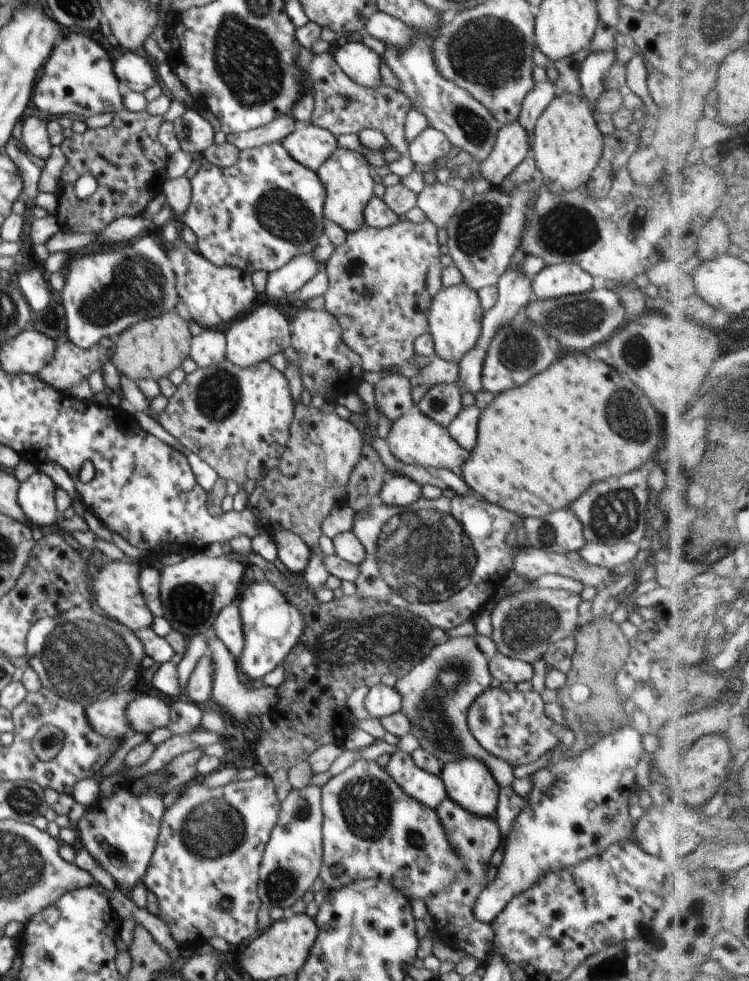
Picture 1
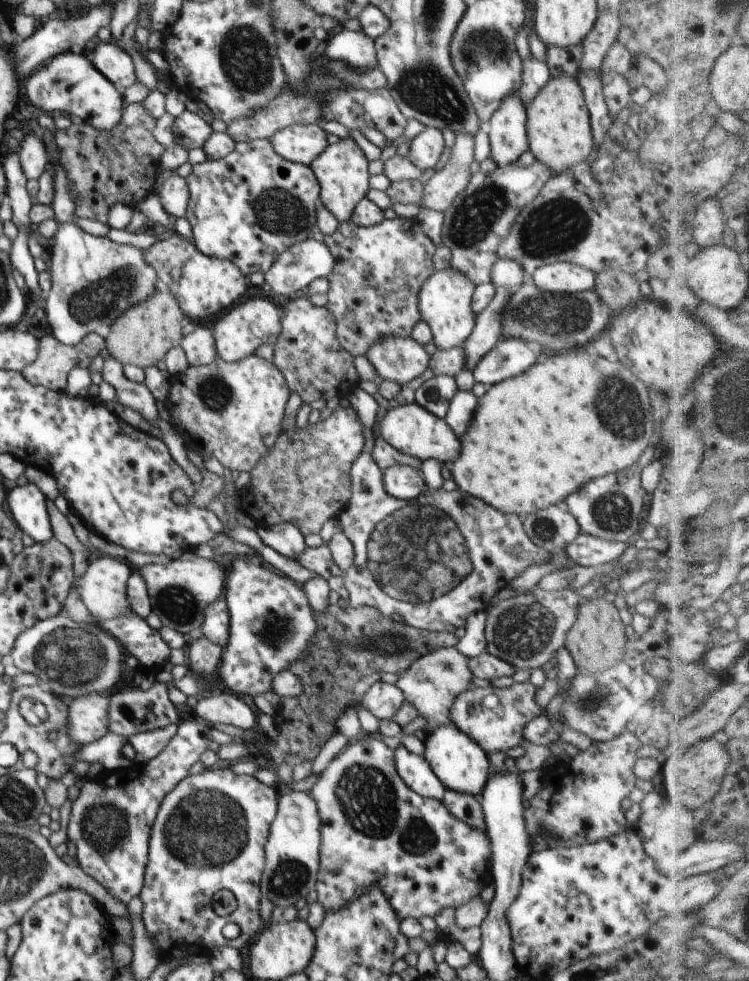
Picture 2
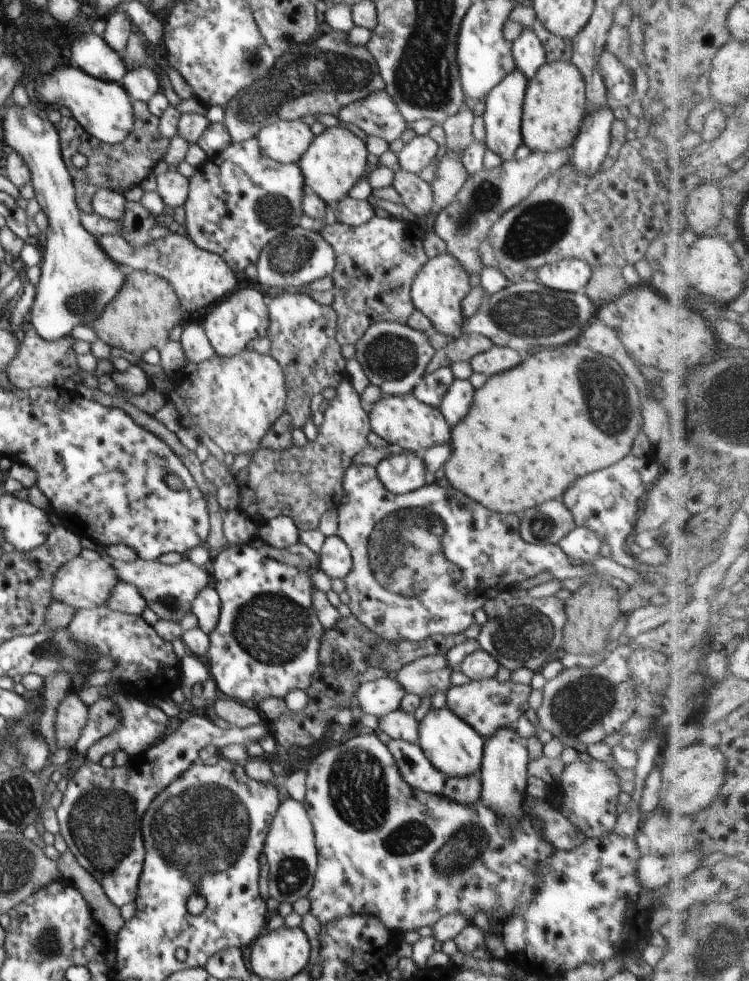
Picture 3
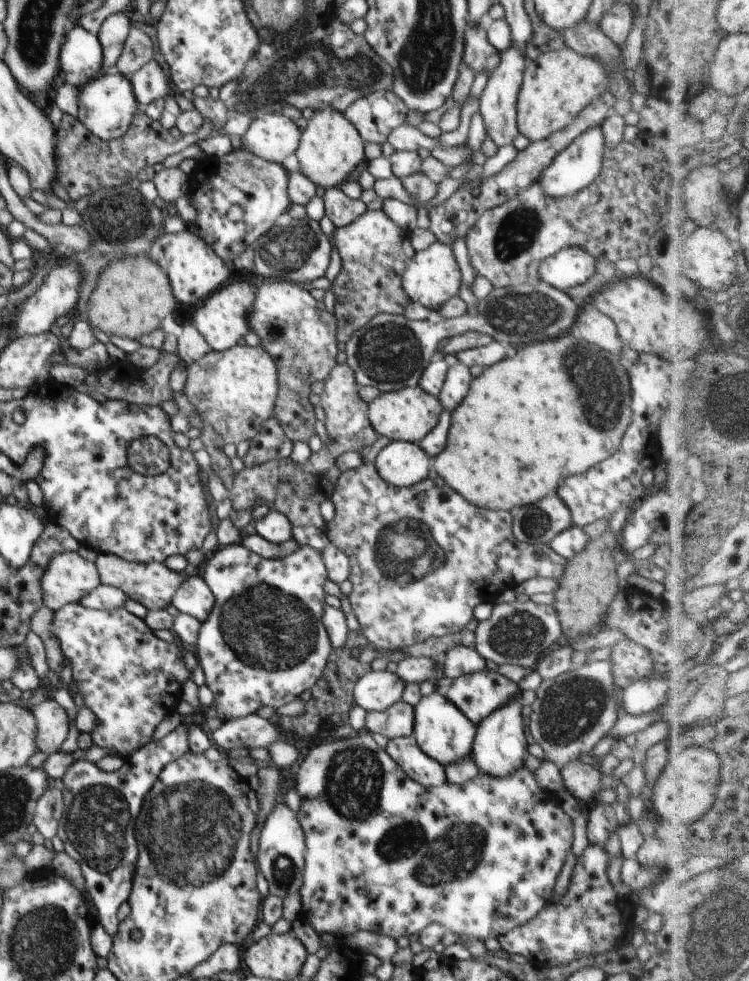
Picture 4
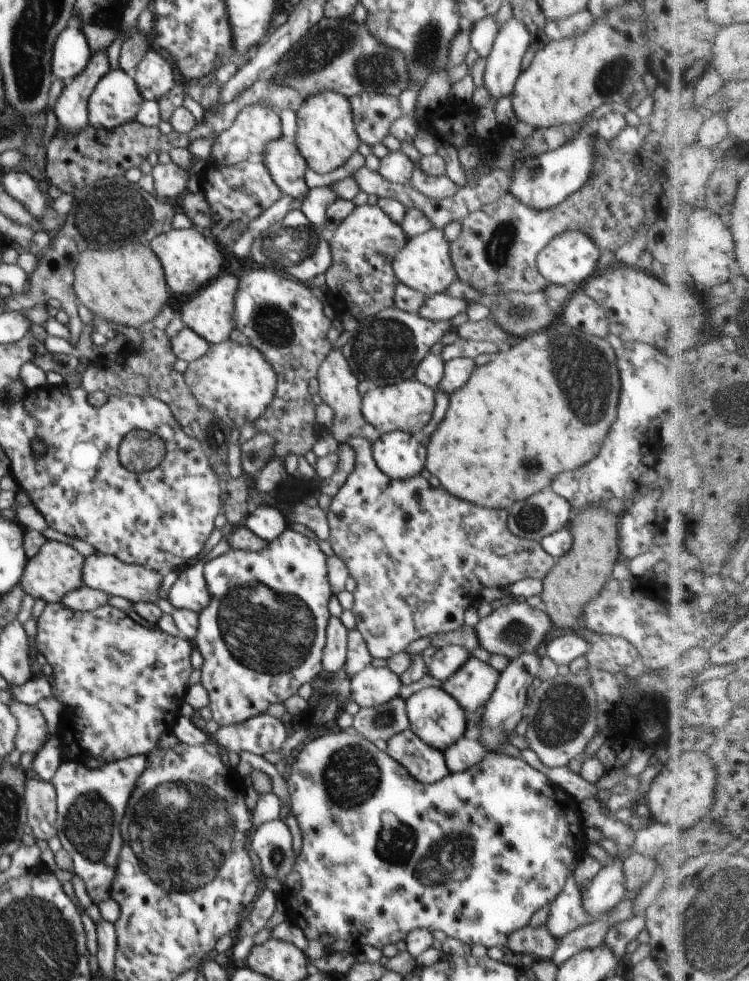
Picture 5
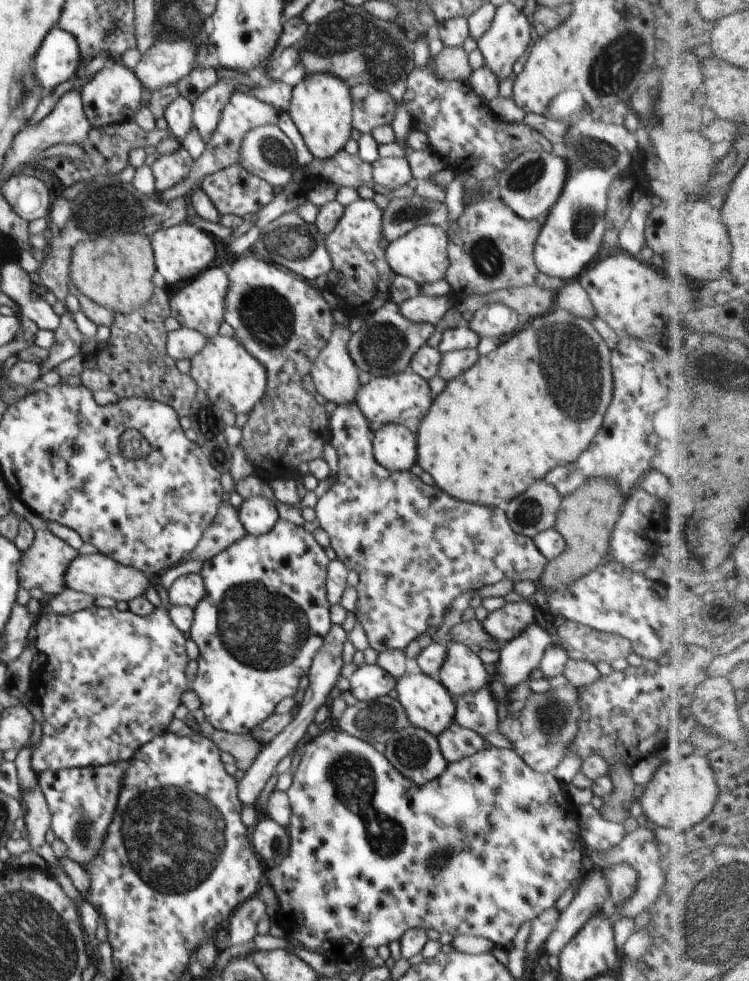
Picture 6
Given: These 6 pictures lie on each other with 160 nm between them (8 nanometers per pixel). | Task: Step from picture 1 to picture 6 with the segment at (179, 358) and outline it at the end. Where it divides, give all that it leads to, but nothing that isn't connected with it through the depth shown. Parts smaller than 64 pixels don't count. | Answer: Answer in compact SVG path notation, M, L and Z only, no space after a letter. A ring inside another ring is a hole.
M116 232L110 237L91 236L78 242L71 256L69 278L86 298L110 312L125 313L142 308L154 292L152 276L156 266L148 236L136 232Z

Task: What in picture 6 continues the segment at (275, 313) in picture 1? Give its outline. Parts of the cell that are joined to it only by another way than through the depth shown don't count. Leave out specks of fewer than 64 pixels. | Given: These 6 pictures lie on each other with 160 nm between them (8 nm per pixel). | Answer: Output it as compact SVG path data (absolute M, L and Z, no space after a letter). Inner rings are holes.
M208 268L205 272L198 274L193 280L188 281L178 292L169 298L171 316L174 317L182 327L187 327L200 332L206 338L219 335L220 324L224 319L225 299L229 288L227 272L220 268Z

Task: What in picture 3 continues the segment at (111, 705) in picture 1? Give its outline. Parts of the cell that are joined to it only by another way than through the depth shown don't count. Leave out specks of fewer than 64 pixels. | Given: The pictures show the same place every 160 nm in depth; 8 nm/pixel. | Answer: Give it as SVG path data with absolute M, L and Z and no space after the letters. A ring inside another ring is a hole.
M71 691L63 698L57 710L55 720L57 748L74 749L88 719L89 706L80 699L76 692Z

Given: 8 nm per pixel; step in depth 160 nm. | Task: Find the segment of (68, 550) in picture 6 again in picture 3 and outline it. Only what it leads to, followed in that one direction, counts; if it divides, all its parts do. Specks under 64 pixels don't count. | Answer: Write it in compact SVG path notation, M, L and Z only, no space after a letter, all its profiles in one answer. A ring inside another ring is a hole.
M103 554L97 561L89 561L83 557L74 557L65 562L54 577L53 598L66 603L75 609L91 609L106 606L113 588L118 584L115 568Z

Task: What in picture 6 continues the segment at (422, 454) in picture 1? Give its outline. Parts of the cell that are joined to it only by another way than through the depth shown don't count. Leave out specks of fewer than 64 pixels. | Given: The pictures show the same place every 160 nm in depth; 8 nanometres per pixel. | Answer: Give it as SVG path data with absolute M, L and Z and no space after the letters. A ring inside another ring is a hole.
M407 367L404 372L398 372L394 376L372 377L368 384L360 386L355 403L369 423L398 424L415 434L418 424L430 410L432 400L429 382Z

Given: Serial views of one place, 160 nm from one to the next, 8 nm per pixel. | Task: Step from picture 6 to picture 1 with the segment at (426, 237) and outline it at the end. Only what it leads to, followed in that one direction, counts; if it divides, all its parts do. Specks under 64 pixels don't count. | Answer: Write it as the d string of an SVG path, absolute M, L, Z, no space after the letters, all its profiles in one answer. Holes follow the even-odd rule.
M461 280L453 281L458 281L458 286L448 286L448 288L442 286L440 292L436 296L432 296L432 302L430 302L430 308L428 308L428 330L434 342L435 355L443 360L459 364L460 360L464 358L464 354L468 350L472 350L476 346L478 338L480 338L482 316L485 311L480 306L476 290L473 290Z

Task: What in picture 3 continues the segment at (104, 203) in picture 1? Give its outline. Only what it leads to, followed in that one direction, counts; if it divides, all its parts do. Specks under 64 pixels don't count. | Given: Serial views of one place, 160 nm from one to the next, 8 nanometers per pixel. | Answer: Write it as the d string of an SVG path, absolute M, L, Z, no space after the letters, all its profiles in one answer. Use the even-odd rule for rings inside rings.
M131 101L131 105L134 122L128 136L125 136L125 139L118 144L111 145L98 140L86 132L74 117L62 117L60 122L55 124L62 149L62 158L73 178L75 199L82 213L93 212L91 202L98 189L107 188L123 194L125 190L139 186L166 154L169 139L159 133L159 118L150 112L144 101ZM78 152L87 158L88 164L83 168L77 168L72 163L72 156Z

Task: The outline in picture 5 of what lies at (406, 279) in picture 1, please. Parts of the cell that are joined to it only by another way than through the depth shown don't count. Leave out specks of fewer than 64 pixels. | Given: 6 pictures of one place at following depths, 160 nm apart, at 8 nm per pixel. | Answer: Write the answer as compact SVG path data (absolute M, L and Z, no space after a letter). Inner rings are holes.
M377 205L356 206L352 213L334 230L329 248L332 265L324 274L325 289L342 298L348 306L360 306L366 315L375 315L383 309L395 307L394 292L398 284L393 270L394 256L402 250L408 237Z

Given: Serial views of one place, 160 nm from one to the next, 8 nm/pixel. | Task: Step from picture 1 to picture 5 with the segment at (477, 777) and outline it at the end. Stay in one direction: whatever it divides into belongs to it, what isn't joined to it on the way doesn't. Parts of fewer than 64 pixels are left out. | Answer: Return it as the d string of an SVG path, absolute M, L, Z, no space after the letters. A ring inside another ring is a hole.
M433 686L423 688L412 694L406 704L406 716L409 720L409 728L420 738L424 740L428 746L444 751L448 746L452 746L458 738L467 731L467 718L465 711L458 705L446 690L434 688Z

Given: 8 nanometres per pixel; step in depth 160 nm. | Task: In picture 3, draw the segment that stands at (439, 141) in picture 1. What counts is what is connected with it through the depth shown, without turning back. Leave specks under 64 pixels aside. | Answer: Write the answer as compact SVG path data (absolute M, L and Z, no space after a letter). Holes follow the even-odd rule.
M416 135L397 154L401 168L418 175L424 167L427 167L435 159L438 147L438 143L429 135Z

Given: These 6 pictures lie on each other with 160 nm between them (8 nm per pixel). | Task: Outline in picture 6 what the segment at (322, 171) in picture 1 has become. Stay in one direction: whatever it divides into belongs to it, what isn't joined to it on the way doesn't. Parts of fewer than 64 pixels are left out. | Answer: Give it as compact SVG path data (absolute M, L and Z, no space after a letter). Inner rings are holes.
M318 72L310 76L305 74L304 80L292 88L288 114L313 158L332 158L338 150L344 149L352 134L353 109L350 86L348 82L330 72Z

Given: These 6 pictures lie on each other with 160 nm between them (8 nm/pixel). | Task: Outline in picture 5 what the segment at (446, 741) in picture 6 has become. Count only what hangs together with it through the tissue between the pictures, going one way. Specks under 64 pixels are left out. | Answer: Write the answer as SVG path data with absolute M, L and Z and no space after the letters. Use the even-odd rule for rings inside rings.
M462 736L452 746L442 751L442 754L444 754L446 767L452 773L462 772L462 770L470 769L470 766L476 766L478 762L482 762L482 758L485 758L488 752L480 740L472 736Z

